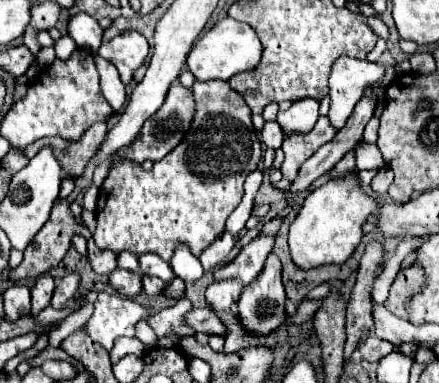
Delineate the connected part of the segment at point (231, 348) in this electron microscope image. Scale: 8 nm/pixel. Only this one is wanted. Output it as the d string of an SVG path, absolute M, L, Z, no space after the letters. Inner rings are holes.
M231 311L214 312L228 329L225 348L223 348L225 354L233 354L237 350L245 350L245 348L251 348L251 346L273 346L278 341L276 333L269 334L269 336L251 336L251 334L247 334L247 331L241 328Z

